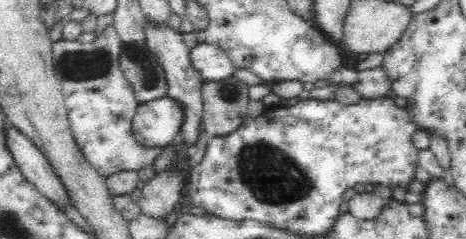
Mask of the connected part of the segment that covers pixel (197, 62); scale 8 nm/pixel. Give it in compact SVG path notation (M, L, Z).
M198 43L190 49L190 59L192 67L207 82L219 82L233 75L235 66L228 57L228 54L221 50L219 46Z

